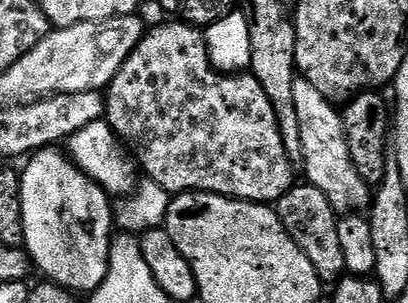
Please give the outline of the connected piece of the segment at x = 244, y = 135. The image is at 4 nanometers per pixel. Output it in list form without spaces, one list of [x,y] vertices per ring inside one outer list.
[[[178,22],[179,24],[159,24],[155,29],[144,31],[141,42],[133,54],[129,54],[129,58],[125,58],[125,66],[121,66],[119,73],[111,80],[111,83],[107,85],[105,89],[105,119],[107,125],[110,126],[115,132],[115,135],[123,141],[124,145],[129,149],[132,157],[137,161],[138,167],[143,168],[145,171],[146,179],[157,182],[157,186],[161,186],[167,192],[172,194],[178,194],[181,192],[212,192],[218,196],[231,196],[235,200],[249,200],[252,204],[265,204],[270,205],[272,202],[277,202],[285,195],[291,187],[294,187],[295,178],[293,178],[293,171],[295,171],[295,166],[291,163],[288,154],[285,153],[285,146],[281,142],[281,130],[277,126],[277,114],[273,114],[273,105],[269,102],[268,96],[265,94],[265,90],[261,90],[261,82],[257,82],[257,78],[250,74],[224,74],[216,71],[213,65],[211,65],[209,54],[206,50],[206,38],[204,33],[198,28],[191,27],[190,24],[186,22]]]

